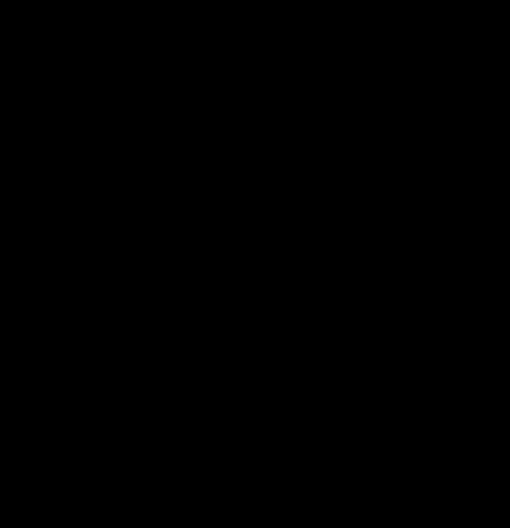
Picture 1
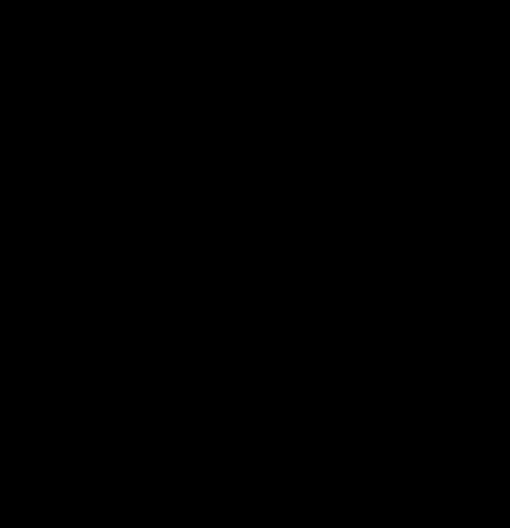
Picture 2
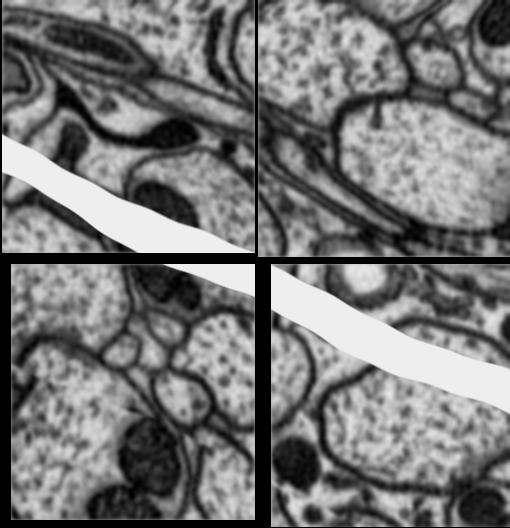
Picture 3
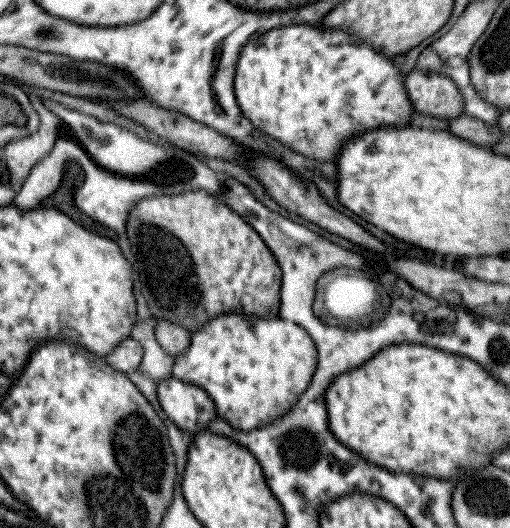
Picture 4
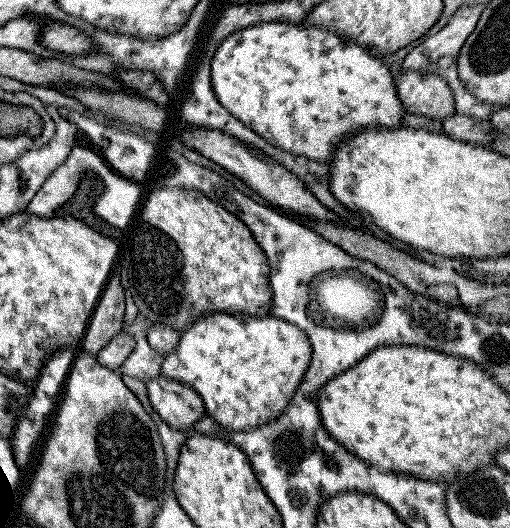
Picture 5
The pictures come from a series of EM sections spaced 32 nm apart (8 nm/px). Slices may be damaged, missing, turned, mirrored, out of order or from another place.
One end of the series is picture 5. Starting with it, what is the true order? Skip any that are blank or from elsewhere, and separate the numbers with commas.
5, 4, 3

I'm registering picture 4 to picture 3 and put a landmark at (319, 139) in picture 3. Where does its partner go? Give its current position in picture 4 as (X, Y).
(316, 170)

